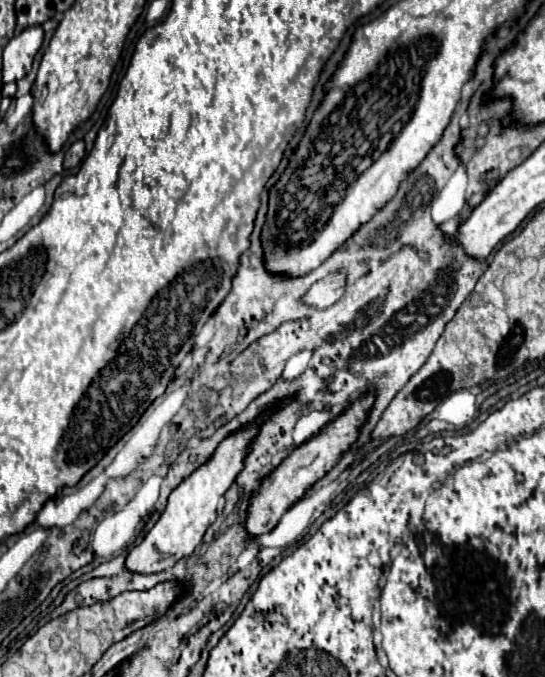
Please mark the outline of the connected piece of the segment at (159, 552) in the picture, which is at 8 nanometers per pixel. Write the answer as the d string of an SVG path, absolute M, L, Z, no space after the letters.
M260 417L254 425L248 425L246 429L224 439L218 445L218 449L214 451L214 455L210 457L210 461L206 465L202 465L200 469L196 469L188 479L184 479L170 493L168 505L166 505L164 513L160 515L158 523L144 537L144 541L128 553L126 567L130 571L134 571L134 573L160 573L160 571L170 569L176 561L192 555L196 545L202 541L204 531L216 519L216 513L218 513L218 507L222 507L226 489L234 483L234 477L242 471L242 465L244 465L242 461L248 453L250 441L258 433L260 423L264 423L264 417Z

